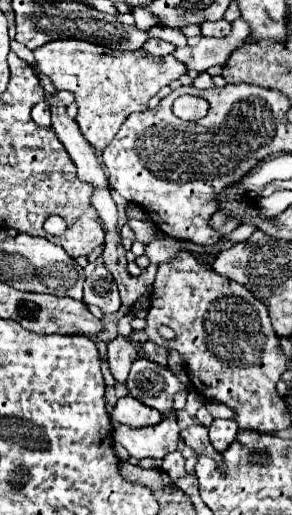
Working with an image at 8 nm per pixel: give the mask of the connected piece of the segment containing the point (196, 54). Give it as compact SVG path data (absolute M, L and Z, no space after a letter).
M236 19L232 23L230 35L222 39L214 37L202 37L202 41L196 47L182 47L174 51L174 57L184 63L188 69L194 71L206 71L212 65L224 65L226 59L234 49L238 49L242 43L250 39L250 27L246 21Z

